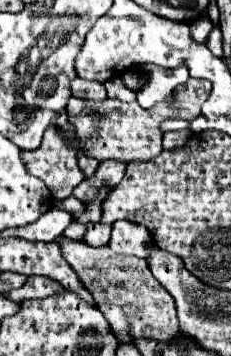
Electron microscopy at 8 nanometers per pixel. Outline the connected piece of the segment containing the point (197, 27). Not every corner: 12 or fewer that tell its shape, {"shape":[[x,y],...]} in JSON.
{"shape":[[207,16],[191,24],[197,42],[205,42],[213,24]]}

